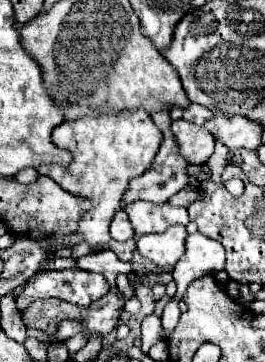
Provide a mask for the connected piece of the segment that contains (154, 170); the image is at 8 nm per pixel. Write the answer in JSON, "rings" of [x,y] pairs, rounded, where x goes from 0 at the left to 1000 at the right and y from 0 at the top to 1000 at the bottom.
{"rings":[[[604,307],[604,312],[581,312],[574,318],[574,334],[596,345],[596,356],[611,362],[611,401],[589,423],[589,439],[566,461],[566,472],[551,472],[551,483],[528,483],[513,494],[491,500],[491,517],[475,522],[475,539],[460,544],[460,572],[475,561],[498,561],[498,555],[566,555],[566,561],[619,561],[634,555],[657,533],[672,533],[679,522],[694,522],[709,511],[709,483],[702,483],[702,445],[679,434],[672,423],[672,401],[657,390],[657,373],[642,362],[642,323],[634,323],[634,307]]]}

